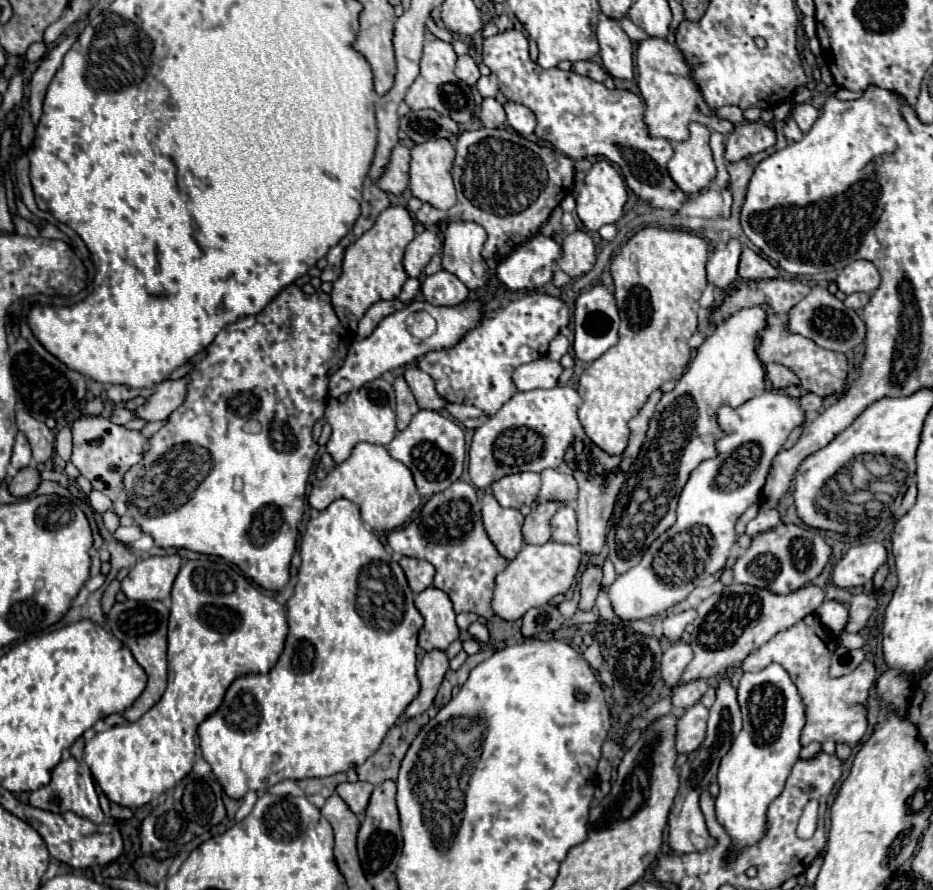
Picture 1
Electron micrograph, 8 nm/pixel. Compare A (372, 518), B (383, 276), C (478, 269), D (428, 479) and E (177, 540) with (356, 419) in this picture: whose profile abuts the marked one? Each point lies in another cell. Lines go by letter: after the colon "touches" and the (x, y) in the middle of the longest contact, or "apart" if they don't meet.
A: touches (356, 444)
B: apart
C: apart
D: touches (392, 438)
E: touches (325, 407)

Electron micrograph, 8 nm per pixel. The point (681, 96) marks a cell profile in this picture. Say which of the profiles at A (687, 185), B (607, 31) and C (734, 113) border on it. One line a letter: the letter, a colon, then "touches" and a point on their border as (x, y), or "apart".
A: touches (689, 130)
B: touches (634, 61)
C: touches (723, 118)

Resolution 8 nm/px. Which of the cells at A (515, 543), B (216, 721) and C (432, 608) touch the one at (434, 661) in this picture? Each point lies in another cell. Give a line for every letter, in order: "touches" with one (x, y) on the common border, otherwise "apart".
A: apart
B: touches (419, 685)
C: touches (434, 649)

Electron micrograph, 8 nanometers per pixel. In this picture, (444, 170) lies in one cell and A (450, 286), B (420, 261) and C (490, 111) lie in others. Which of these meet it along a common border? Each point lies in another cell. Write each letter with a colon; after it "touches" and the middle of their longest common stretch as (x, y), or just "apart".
A: apart
B: apart
C: apart

